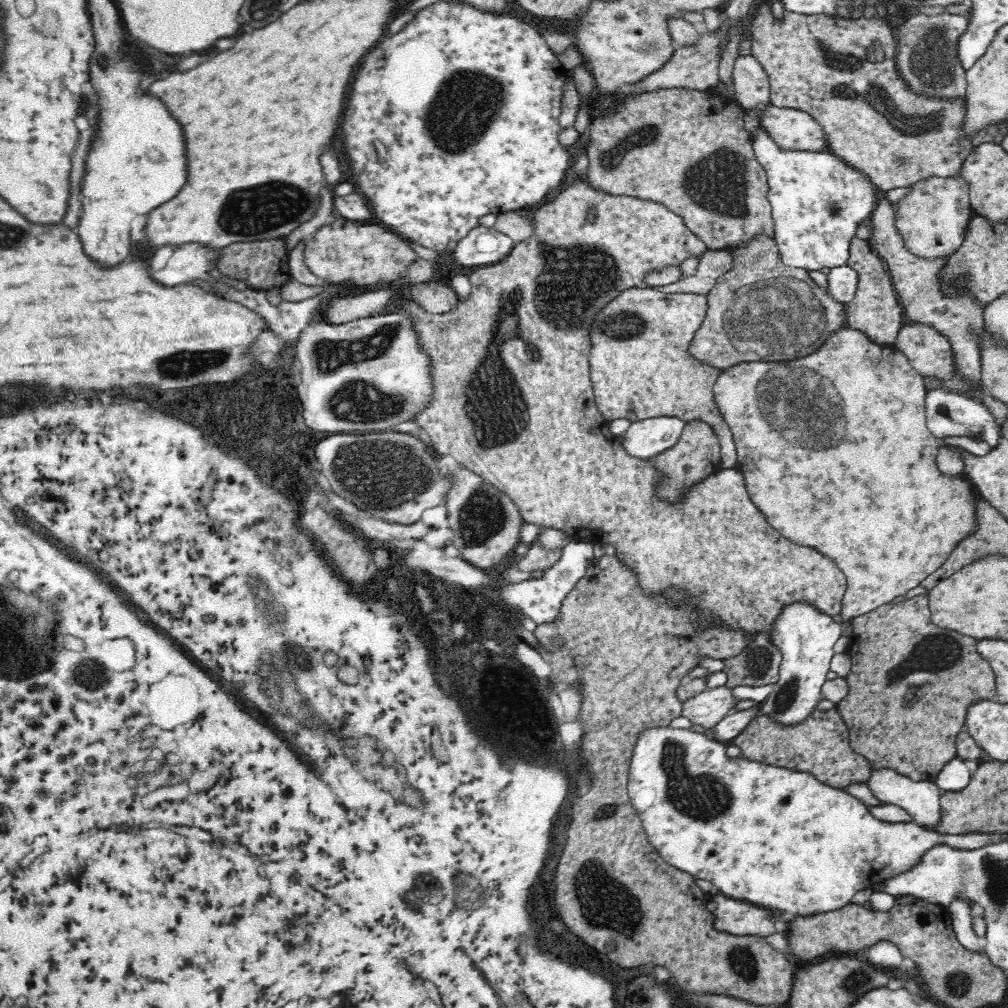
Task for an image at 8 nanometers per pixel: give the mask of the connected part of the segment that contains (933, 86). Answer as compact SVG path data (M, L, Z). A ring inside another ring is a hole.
M947 13L912 15L898 26L897 69L912 89L928 96L964 96L967 70L959 57L960 38L968 32L969 16Z

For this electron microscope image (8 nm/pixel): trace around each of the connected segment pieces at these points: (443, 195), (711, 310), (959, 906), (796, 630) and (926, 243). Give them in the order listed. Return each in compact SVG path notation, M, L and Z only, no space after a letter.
M443 1L420 10L412 24L408 24L402 32L384 38L382 44L376 46L376 52L370 52L364 68L360 70L360 76L356 76L356 84L352 86L352 96L344 114L342 134L346 138L350 167L358 180L358 188L364 190L376 213L376 222L398 236L439 252L447 248L449 240L460 240L477 227L481 216L499 215L543 202L548 190L560 188L570 172L570 158L559 141L561 128L558 124L558 118L564 112L568 78L568 69L563 66L559 55L548 46L543 34L533 25L514 16L498 11L484 11L466 2L449 4Z
M754 240L746 248L734 249L740 250L736 270L718 278L720 282L707 297L707 320L692 344L691 351L696 357L722 370L753 361L789 364L814 352L830 332L842 328L847 320L844 306L828 297L825 289L816 285L807 271L792 272L792 267L783 263L775 240Z
M955 903L948 909L952 917L952 928L956 931L957 939L970 952L974 954L986 954L984 944L980 942L980 936L974 930L974 917L972 917L971 908L963 903Z
M802 599L785 604L772 624L764 632L767 641L782 655L779 682L772 687L773 694L760 704L762 714L787 725L804 720L823 699L823 686L830 674L834 646L842 638L841 625L812 601Z
M960 177L932 178L914 184L916 190L900 200L900 232L906 237L908 247L922 256L938 256L956 252L962 244L959 232L969 218L969 200L966 185Z

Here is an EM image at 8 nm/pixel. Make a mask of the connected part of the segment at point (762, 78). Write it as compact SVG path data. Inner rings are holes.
M752 54L736 59L733 78L736 89L735 100L744 111L770 103L770 75Z

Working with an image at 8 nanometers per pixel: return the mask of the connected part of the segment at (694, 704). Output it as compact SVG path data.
M726 686L718 690L702 692L683 703L682 714L694 726L700 726L707 732L716 733L718 724L726 716L736 713L738 700Z

